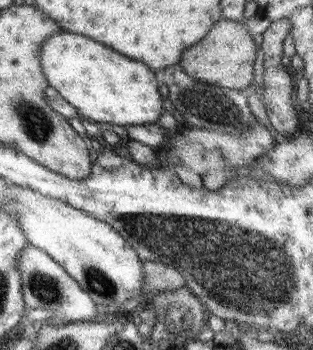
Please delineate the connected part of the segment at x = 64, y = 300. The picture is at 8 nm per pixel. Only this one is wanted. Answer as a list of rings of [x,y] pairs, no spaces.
[[[26,245],[17,256],[17,269],[20,273],[24,303],[28,309],[43,308],[54,311],[59,318],[68,320],[69,323],[94,321],[98,317],[98,305],[47,252]]]

